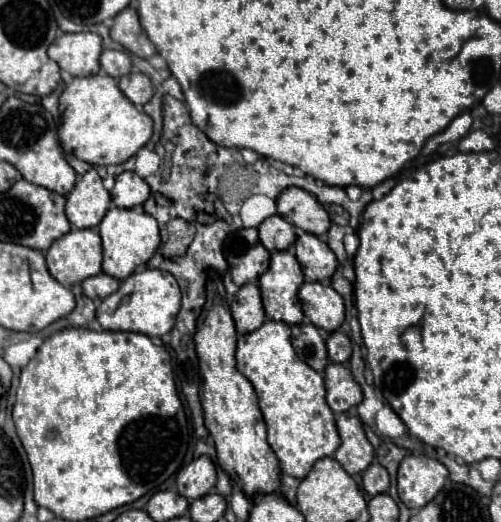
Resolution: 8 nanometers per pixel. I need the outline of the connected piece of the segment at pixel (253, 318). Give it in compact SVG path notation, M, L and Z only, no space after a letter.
M245 284L239 288L231 304L231 314L239 334L249 334L263 324L265 312L261 306L261 294L257 284Z

